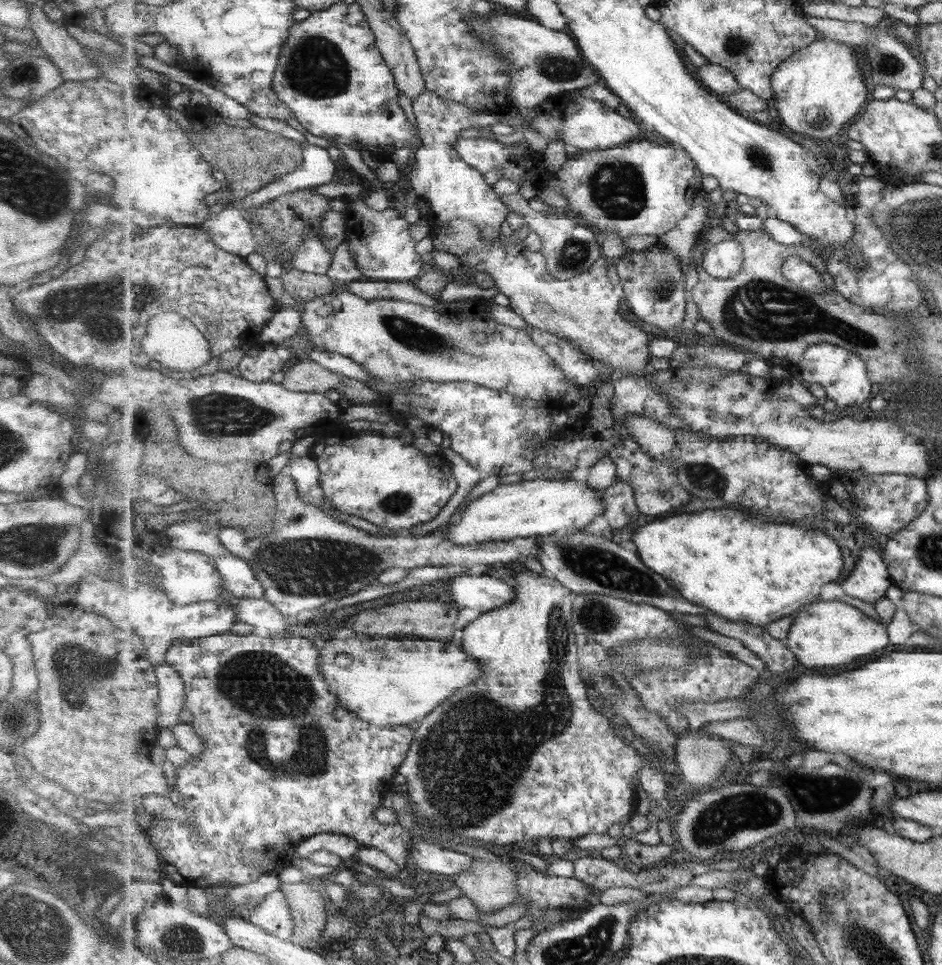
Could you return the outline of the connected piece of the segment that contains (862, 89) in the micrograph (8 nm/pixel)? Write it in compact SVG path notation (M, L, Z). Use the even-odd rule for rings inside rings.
M818 38L815 42L812 42L809 46L802 48L800 51L797 51L795 55L789 57L783 64L780 64L777 67L777 70L772 74L772 87L774 90L774 97L772 98L772 102L776 112L781 119L781 123L785 125L793 132L797 132L797 134L807 134L807 136L813 136L815 140L817 138L833 138L836 136L837 132L851 120L851 118L855 118L859 112L863 112L863 104L869 100L869 90L867 90L867 84L863 82L863 71L859 69L859 65L857 64L857 58L855 58L855 54L857 54L857 50L852 47L851 44L841 44L836 40L829 40L828 38L821 39Z

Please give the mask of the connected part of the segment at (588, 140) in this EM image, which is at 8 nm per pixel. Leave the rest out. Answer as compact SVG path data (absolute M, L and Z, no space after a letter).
M565 91L549 97L531 110L522 112L524 123L539 132L548 142L560 138L571 152L581 150L593 151L618 147L620 144L635 141L641 134L639 124L625 117L619 110L595 100L593 97L573 97L572 91Z

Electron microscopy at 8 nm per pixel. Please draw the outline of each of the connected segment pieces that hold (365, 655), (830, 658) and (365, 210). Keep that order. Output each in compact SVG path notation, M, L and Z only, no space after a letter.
M362 632L356 633L355 638L339 640L319 640L320 668L325 668L325 678L333 684L333 692L337 692L339 700L351 710L357 712L363 720L375 722L381 726L410 725L416 726L443 704L447 698L452 698L453 692L465 686L471 686L484 672L480 662L476 661L464 649L463 644L452 641L425 640L424 638L373 638Z
M820 600L794 615L793 626L785 641L807 668L841 668L861 660L861 656L867 654L883 656L883 648L889 648L892 644L886 624L871 619L860 608L840 600Z
M366 196L343 198L348 207L342 212L346 224L346 242L364 280L373 281L417 281L423 273L424 263L416 251L415 240L411 236L411 223L403 217L403 211L390 208L382 211L373 210L365 204Z

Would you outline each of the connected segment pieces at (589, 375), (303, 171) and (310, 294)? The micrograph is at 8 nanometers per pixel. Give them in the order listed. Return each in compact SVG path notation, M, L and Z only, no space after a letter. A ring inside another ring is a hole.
M541 329L531 332L533 342L547 352L557 364L565 371L567 380L575 386L585 386L599 378L599 370L595 361L586 356L582 351L575 350L567 339L553 335Z
M304 140L301 144L304 150L304 163L289 175L282 176L265 188L246 196L243 199L245 208L262 206L289 192L333 182L338 167L328 148L317 146L309 140Z
M296 268L284 271L281 276L286 292L293 300L312 301L335 290L333 280L327 275L309 274Z

